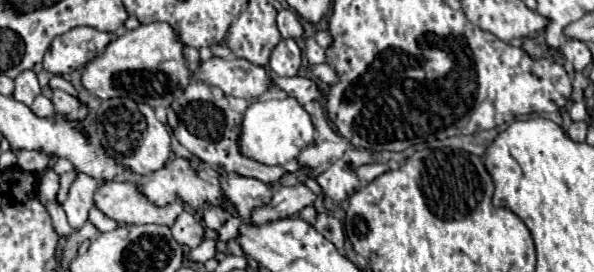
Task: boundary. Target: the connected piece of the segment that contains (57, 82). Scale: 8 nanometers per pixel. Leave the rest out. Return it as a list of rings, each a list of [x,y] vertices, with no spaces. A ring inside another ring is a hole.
[[[59,75],[53,76],[53,78],[49,82],[49,86],[52,89],[58,88],[58,89],[62,89],[72,95],[78,95],[78,93],[76,93],[76,89],[74,89],[74,87],[73,87],[73,85],[69,81],[65,80],[62,76],[59,76]]]

